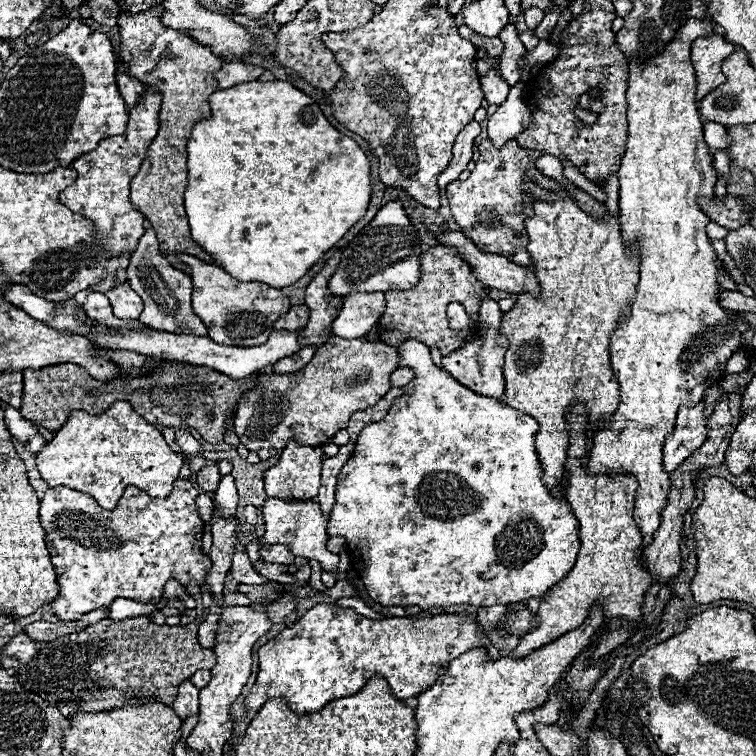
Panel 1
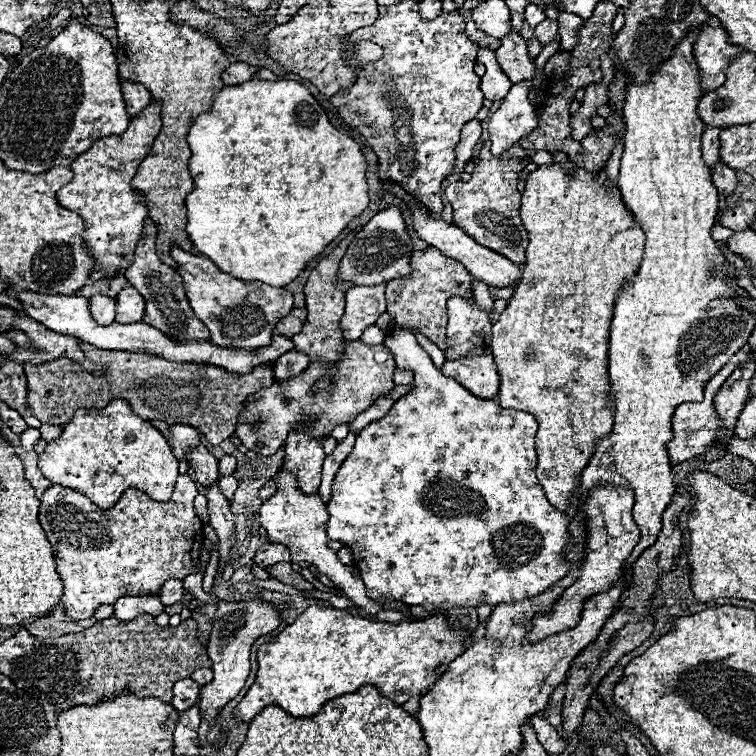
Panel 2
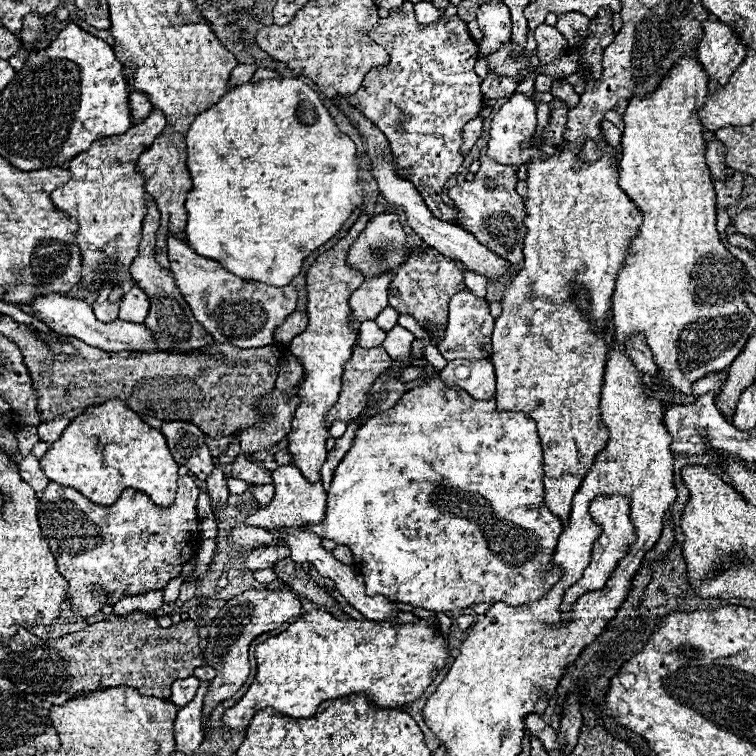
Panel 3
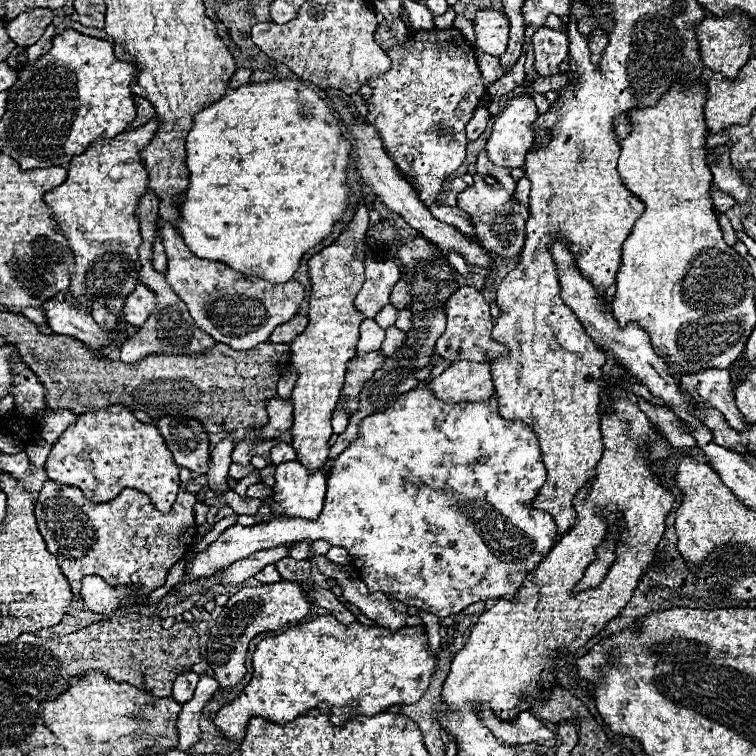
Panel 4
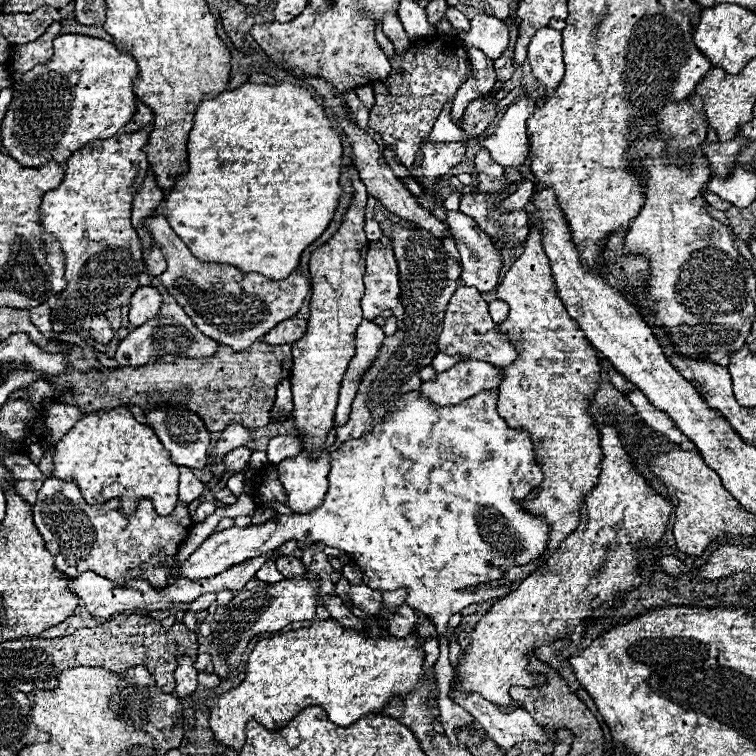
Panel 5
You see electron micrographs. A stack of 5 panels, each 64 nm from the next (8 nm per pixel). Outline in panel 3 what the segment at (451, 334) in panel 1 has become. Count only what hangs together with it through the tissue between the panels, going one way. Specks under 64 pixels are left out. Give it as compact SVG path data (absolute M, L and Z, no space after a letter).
M426 248L426 256L410 256L396 272L396 278L390 284L390 306L398 314L410 314L418 320L418 324L426 326L426 322L434 324L446 324L446 308L450 302L450 296L456 292L462 292L464 276L462 270L442 254L438 254L434 248Z

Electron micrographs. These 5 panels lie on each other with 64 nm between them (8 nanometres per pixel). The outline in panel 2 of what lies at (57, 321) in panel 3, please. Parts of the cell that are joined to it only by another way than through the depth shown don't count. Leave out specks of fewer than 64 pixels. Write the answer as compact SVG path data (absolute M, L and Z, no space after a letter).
M22 292L18 300L24 304L24 312L44 324L46 328L64 334L74 336L82 342L88 342L92 346L98 346L102 350L126 350L126 352L140 352L140 354L154 354L154 356L166 356L168 360L202 360L202 364L218 364L220 368L230 368L230 372L248 372L254 368L254 364L266 364L266 360L276 360L282 356L282 352L288 352L294 348L292 340L286 336L272 336L272 344L258 348L258 350L234 350L234 348L222 348L212 342L176 342L166 338L156 328L134 322L134 324L120 324L112 322L110 326L100 326L92 314L86 298L80 296L44 296L34 292Z

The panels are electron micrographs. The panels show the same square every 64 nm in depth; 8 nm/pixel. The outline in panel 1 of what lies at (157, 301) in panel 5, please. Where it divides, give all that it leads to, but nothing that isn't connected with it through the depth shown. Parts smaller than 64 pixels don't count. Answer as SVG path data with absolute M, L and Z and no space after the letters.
M122 284L112 288L106 294L112 302L114 308L114 316L122 318L122 320L138 320L142 314L142 298L130 288L130 284Z

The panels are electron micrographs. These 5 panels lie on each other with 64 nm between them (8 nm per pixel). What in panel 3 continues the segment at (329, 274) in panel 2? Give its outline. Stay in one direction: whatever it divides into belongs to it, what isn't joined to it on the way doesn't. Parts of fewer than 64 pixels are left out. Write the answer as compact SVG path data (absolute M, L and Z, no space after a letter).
M362 214L352 228L348 230L348 234L338 240L330 250L322 252L314 264L308 268L308 328L298 334L288 350L292 352L294 358L298 358L298 362L304 368L304 378L298 384L298 398L300 398L300 406L296 408L296 416L292 420L292 432L288 434L288 450L292 454L292 464L300 468L300 472L306 476L306 480L314 482L320 478L320 468L326 460L326 440L330 438L328 426L326 426L326 414L328 410L334 406L334 402L338 400L340 394L340 384L342 384L342 370L346 360L350 360L352 356L352 346L358 340L356 334L356 326L352 324L350 318L350 306L348 306L348 298L354 290L360 288L360 284L364 282L362 272L358 272L356 268L352 268L346 262L348 250L350 246L356 242L358 234L366 228L370 216Z

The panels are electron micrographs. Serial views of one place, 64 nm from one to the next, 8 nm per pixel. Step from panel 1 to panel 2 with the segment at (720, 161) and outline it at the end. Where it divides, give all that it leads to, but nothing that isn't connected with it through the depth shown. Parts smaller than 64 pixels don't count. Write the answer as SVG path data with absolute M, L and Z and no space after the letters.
M718 164L716 168L714 168L714 186L716 186L716 190L720 192L720 194L724 194L724 198L728 198L734 190L736 190L736 184L738 184L738 180L736 180L736 172L732 170L732 168L728 168L726 164Z

